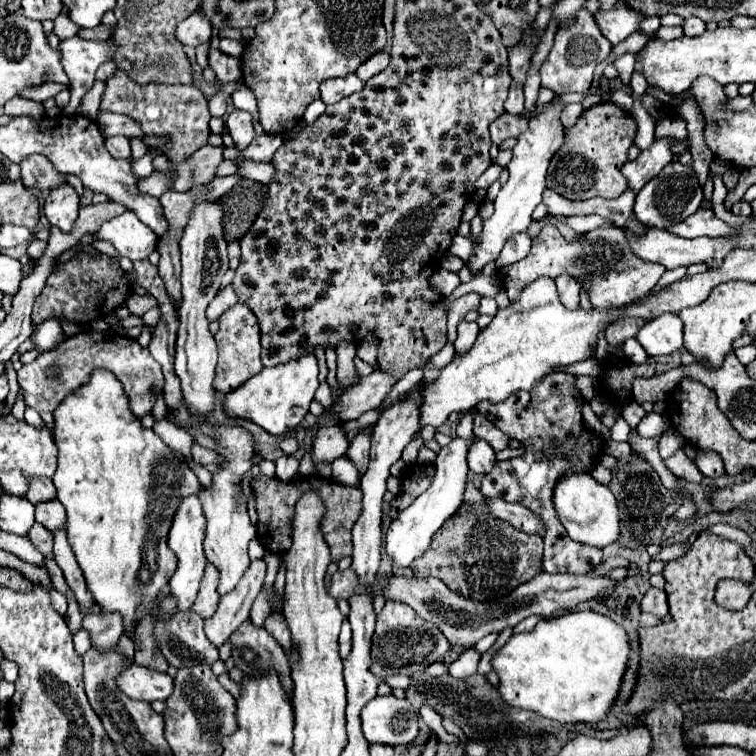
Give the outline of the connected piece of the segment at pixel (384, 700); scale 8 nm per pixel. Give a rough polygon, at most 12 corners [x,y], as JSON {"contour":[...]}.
{"contour":[[377,695],[361,719],[369,743],[411,743],[419,733],[413,705]]}

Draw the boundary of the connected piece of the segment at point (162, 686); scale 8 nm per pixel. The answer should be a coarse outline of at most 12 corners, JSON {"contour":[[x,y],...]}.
{"contour":[[133,663],[115,677],[137,701],[165,701],[173,679]]}

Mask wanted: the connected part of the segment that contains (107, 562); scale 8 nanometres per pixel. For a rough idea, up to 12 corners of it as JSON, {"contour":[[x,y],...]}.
{"contour":[[113,373],[55,409],[53,483],[101,613],[161,595],[201,483]]}

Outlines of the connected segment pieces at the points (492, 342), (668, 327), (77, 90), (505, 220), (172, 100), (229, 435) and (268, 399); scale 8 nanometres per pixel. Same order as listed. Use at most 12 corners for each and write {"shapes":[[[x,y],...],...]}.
{"shapes":[[[553,279],[497,311],[421,389],[421,425],[591,357],[609,313]],[[663,313],[635,339],[647,355],[683,347],[683,321]],[[71,37],[59,43],[71,81],[63,115],[77,113],[101,63],[115,57],[111,41]],[[561,107],[529,119],[509,181],[483,221],[467,267],[477,275],[525,231],[565,143]],[[117,71],[99,111],[127,115],[183,161],[209,137],[195,85],[137,85]],[[213,427],[227,461],[199,493],[207,517],[205,555],[223,597],[247,571],[257,537],[237,501],[253,467],[253,437]],[[315,355],[265,367],[223,397],[227,417],[279,437],[309,413]]]}

